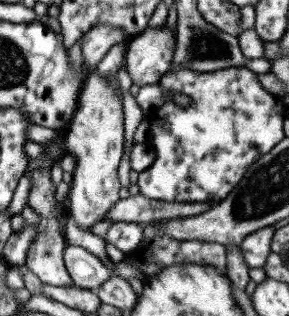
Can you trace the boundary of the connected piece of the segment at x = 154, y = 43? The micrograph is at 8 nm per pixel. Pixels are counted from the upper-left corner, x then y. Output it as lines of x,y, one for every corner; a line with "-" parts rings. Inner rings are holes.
164,23
160,29
146,28
127,41
123,66
131,83
138,87
158,84
174,52
174,32

